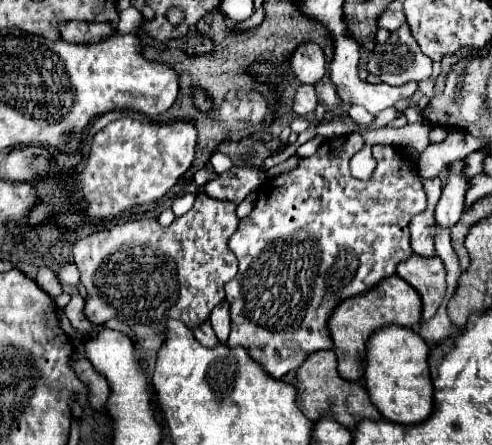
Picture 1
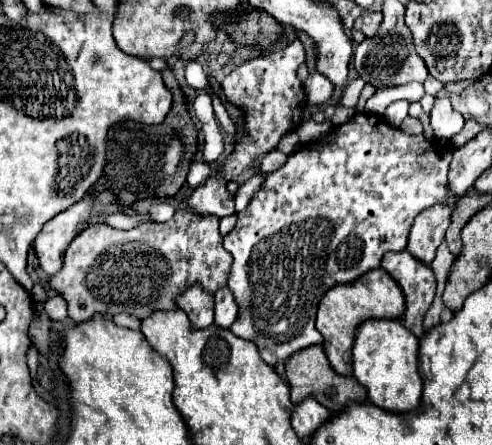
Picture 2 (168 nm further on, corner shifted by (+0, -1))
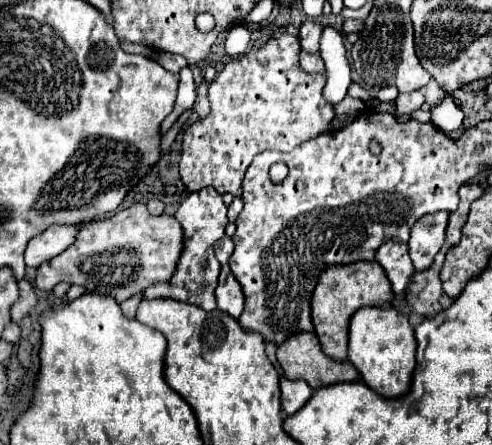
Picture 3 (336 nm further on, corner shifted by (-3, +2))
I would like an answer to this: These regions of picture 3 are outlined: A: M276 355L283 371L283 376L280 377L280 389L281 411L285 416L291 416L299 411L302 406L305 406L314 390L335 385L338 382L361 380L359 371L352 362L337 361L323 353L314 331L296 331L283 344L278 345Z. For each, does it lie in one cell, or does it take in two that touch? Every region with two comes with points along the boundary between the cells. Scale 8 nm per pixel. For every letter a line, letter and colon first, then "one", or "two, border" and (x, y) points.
A: two, border (283, 376), (290, 379), (302, 379), (313, 390)

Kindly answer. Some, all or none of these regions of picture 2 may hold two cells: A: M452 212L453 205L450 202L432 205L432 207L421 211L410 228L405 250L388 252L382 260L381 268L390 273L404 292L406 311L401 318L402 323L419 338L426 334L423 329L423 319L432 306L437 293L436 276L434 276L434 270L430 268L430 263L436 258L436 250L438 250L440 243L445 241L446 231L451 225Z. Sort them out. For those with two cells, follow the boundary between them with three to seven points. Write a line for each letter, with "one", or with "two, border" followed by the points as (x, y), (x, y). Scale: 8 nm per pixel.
A: two, border (404, 250), (407, 250), (429, 266)

